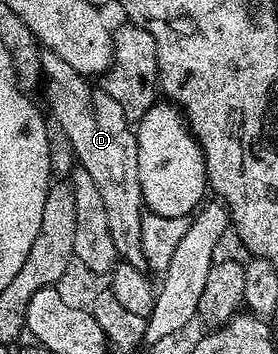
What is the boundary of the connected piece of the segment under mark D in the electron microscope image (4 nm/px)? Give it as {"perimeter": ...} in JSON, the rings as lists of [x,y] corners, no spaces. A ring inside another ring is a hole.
{"perimeter":[[[44,49],[41,53],[41,68],[43,69],[43,77],[42,77],[42,86],[41,90],[44,90],[47,93],[47,106],[46,109],[49,111],[51,109],[50,117],[53,119],[55,117],[55,122],[57,125],[63,129],[63,134],[65,137],[71,141],[71,150],[73,153],[79,157],[78,165],[85,172],[89,172],[89,176],[93,176],[93,181],[97,184],[97,189],[101,191],[101,201],[105,203],[105,212],[109,219],[109,231],[110,235],[113,236],[113,243],[116,244],[116,252],[118,257],[122,259],[124,262],[131,263],[132,266],[139,268],[144,265],[143,259],[143,249],[141,248],[141,224],[143,223],[143,215],[145,213],[145,207],[143,205],[143,193],[141,192],[141,176],[137,172],[137,140],[135,139],[135,131],[134,129],[129,128],[127,130],[127,126],[122,122],[122,118],[125,117],[125,111],[121,103],[117,100],[113,100],[113,96],[109,96],[102,90],[98,85],[90,86],[88,79],[84,77],[84,75],[79,74],[77,72],[77,68],[72,68],[69,64],[65,64],[65,60],[61,60],[61,56],[57,56],[52,52],[52,50]]]}

